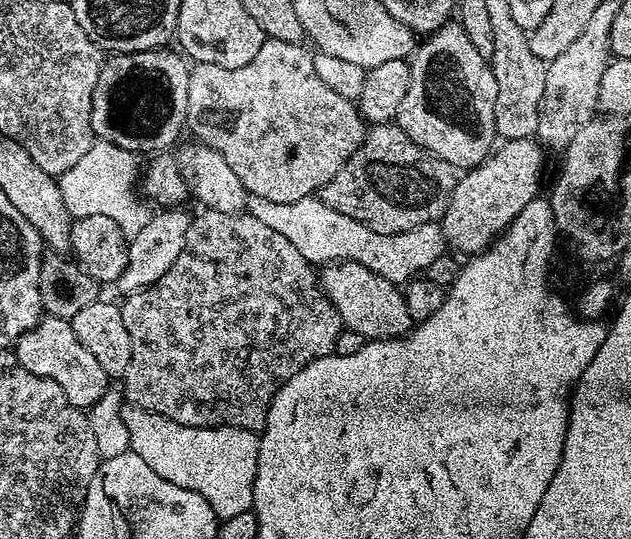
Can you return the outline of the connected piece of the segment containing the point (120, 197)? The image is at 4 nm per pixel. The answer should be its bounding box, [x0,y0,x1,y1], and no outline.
[58,139,152,240]

